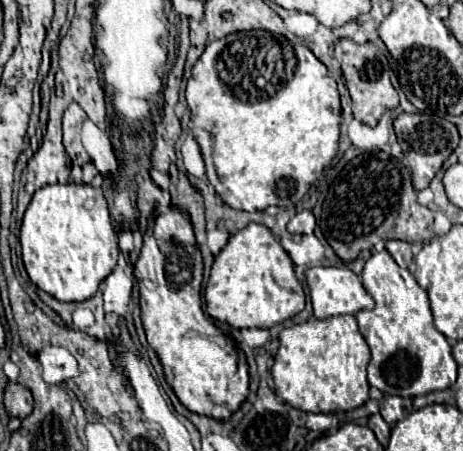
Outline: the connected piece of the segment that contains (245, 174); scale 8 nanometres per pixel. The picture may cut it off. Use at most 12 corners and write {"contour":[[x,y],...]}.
{"contour":[[210,43],[186,103],[232,209],[294,207],[338,153],[302,43]]}

